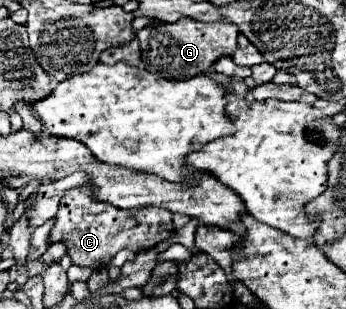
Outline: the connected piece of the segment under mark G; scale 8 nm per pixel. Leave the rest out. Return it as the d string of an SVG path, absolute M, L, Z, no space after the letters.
M179 18L173 24L155 24L137 32L137 40L141 46L143 68L159 78L185 80L209 70L219 58L233 56L237 50L239 30L235 24L227 22L197 22L191 18Z

